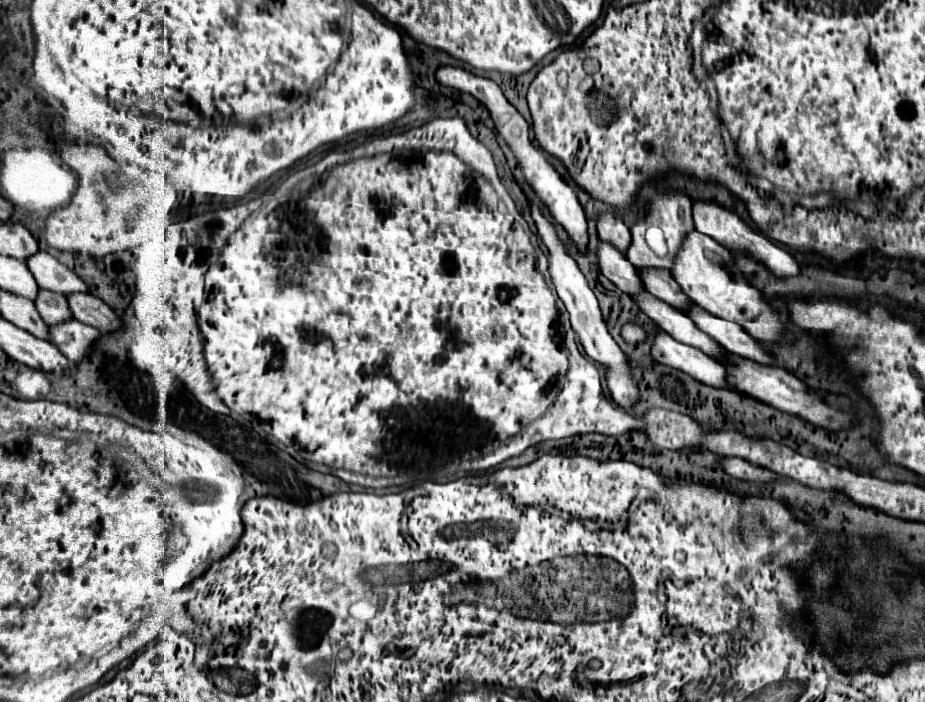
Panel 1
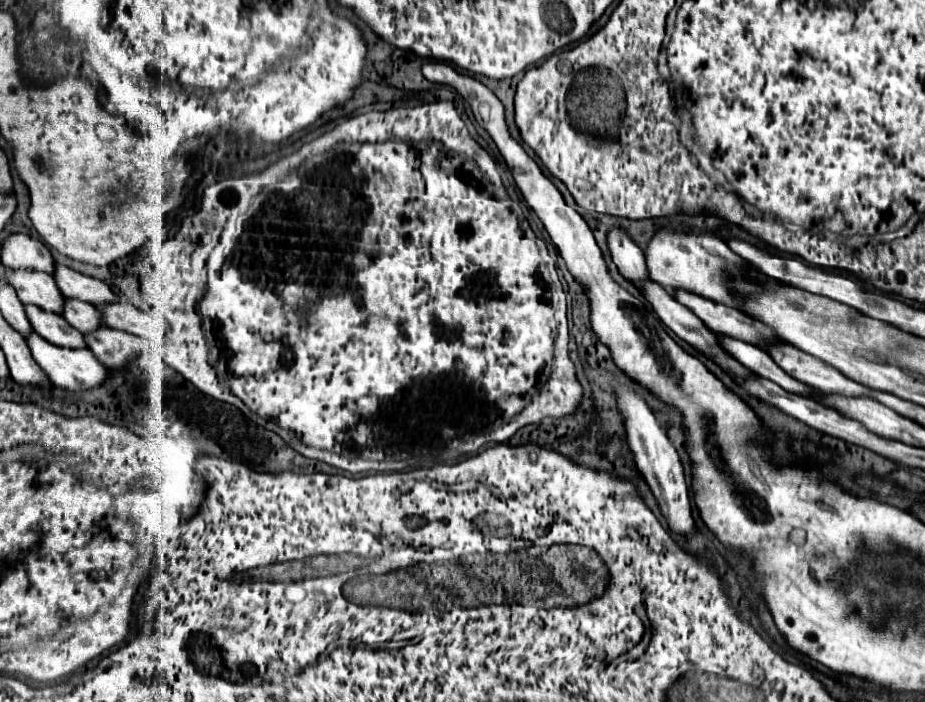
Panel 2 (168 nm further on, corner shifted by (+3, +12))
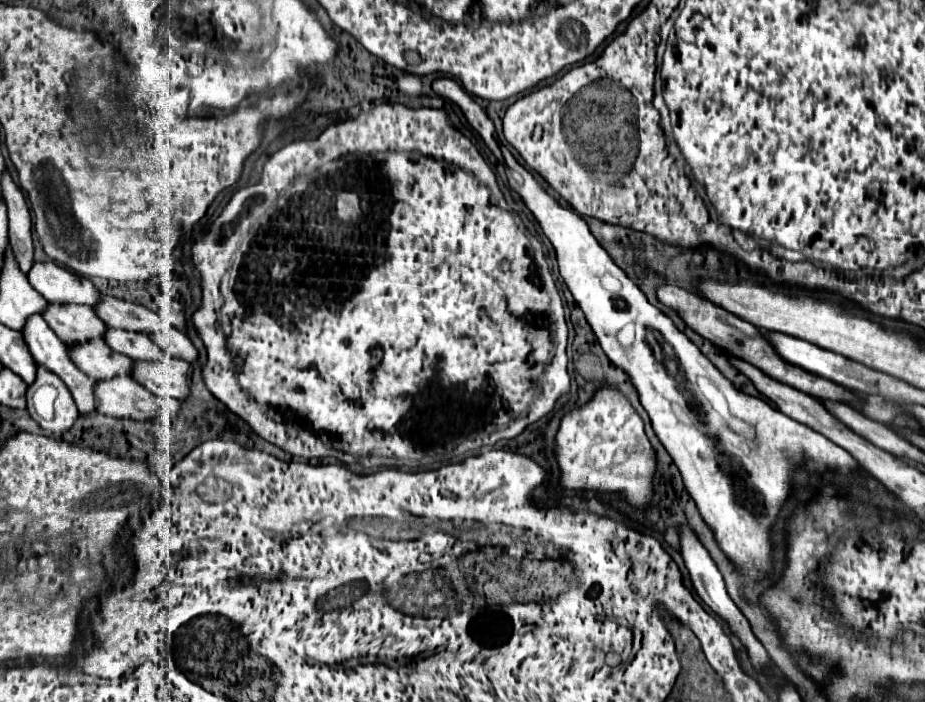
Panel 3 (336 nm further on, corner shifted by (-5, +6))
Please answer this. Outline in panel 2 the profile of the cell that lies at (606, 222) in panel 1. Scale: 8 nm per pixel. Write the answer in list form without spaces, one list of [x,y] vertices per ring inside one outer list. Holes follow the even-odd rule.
[[[617,227],[611,229],[607,241],[609,241],[613,261],[625,279],[633,281],[635,285],[649,281],[649,271],[645,265],[643,251],[629,239],[629,235],[623,229],[617,229]]]

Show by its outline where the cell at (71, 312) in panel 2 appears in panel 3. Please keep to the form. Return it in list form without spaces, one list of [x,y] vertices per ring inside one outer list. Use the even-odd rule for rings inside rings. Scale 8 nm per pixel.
[[[107,327],[103,341],[117,353],[123,353],[131,359],[143,359],[143,361],[159,361],[165,355],[157,345],[149,341],[147,335],[135,333],[135,331],[117,331],[113,327]]]

